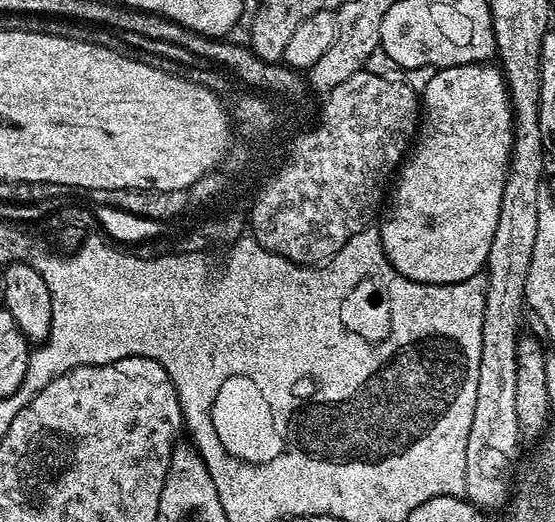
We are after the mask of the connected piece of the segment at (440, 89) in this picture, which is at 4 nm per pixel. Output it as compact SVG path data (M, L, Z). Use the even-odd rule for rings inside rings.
M485 62L435 69L433 76L421 87L420 106L424 111L424 117L421 119L416 141L397 171L396 185L393 187L394 199L390 202L390 218L384 219L382 226L380 225L382 247L392 268L396 268L400 276L408 276L408 280L416 280L424 284L463 282L474 274L483 273L488 260L488 248L492 248L492 236L496 236L496 220L500 220L500 200L504 197L504 180L508 176L510 153L514 143L514 109L510 107L510 94L506 91L506 78L501 69L497 65Z

